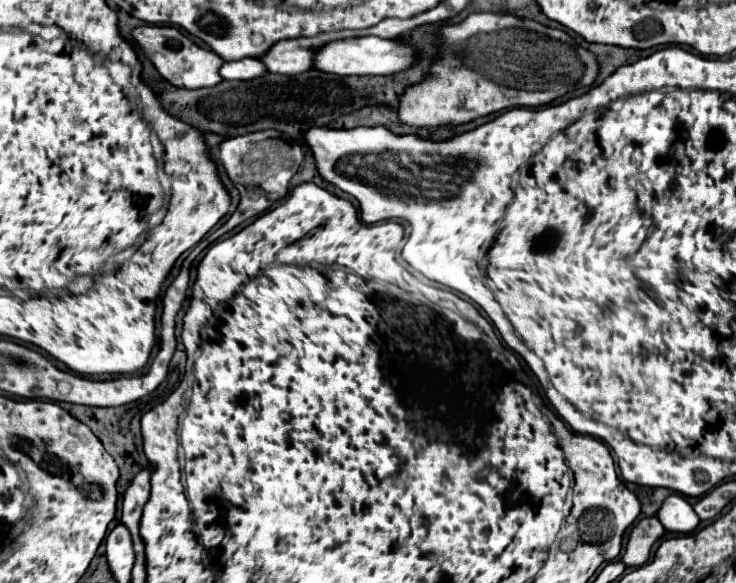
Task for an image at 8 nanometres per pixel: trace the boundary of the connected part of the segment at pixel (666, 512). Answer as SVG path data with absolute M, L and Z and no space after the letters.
M669 495L663 501L657 517L663 523L663 527L673 533L691 533L701 521L693 505L687 503L681 495Z

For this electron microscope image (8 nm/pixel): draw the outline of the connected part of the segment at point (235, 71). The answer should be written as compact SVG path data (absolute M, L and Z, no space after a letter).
M239 59L231 63L223 63L221 77L229 81L251 81L253 77L263 77L269 73L261 59Z

